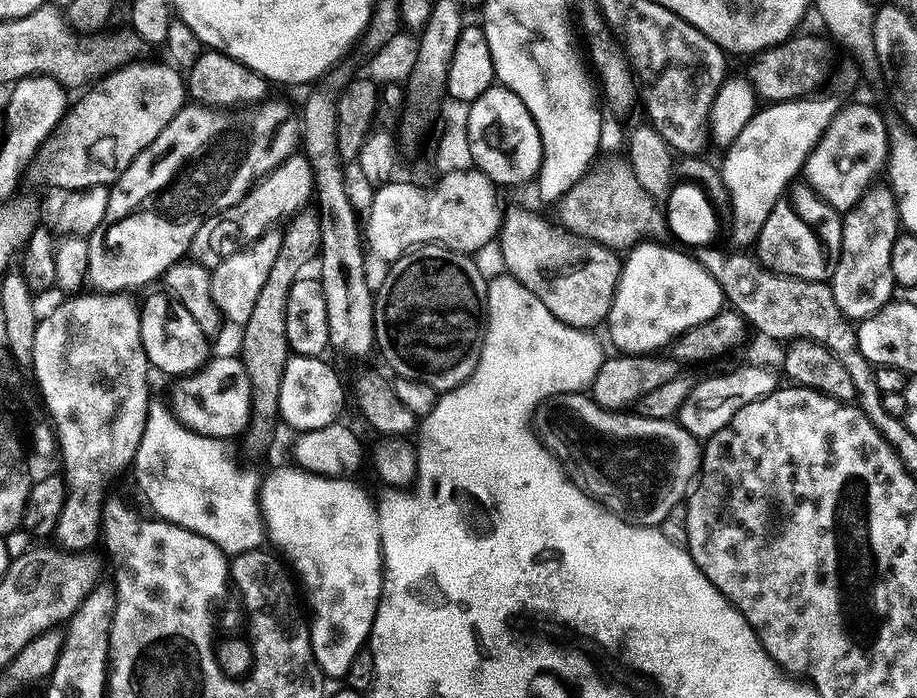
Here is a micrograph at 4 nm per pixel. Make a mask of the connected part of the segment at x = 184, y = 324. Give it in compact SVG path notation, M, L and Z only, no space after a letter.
M171 295L152 296L140 308L140 337L144 352L148 356L149 365L171 378L179 378L196 372L210 359L208 352L209 337L190 318L190 310L182 306L180 301Z

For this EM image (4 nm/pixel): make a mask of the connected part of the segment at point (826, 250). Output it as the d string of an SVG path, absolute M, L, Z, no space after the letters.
M788 199L777 200L766 222L762 222L762 230L754 245L754 255L758 263L778 276L793 276L799 280L806 280L804 270L812 270L820 272L818 280L831 281L840 256L832 256L830 250L840 250L840 246L834 246L828 240L824 240L822 228L826 228L826 222L826 216L798 216Z

